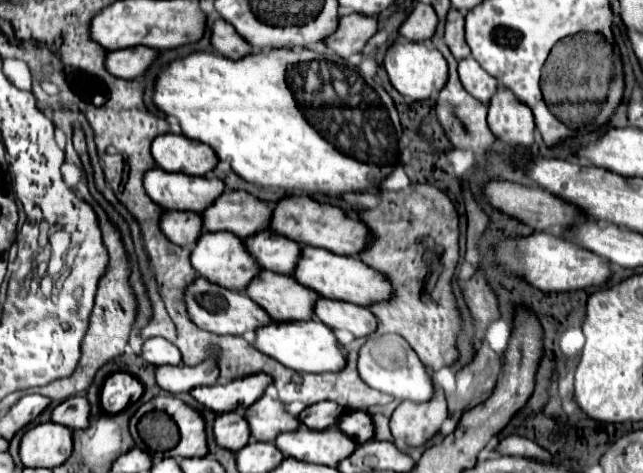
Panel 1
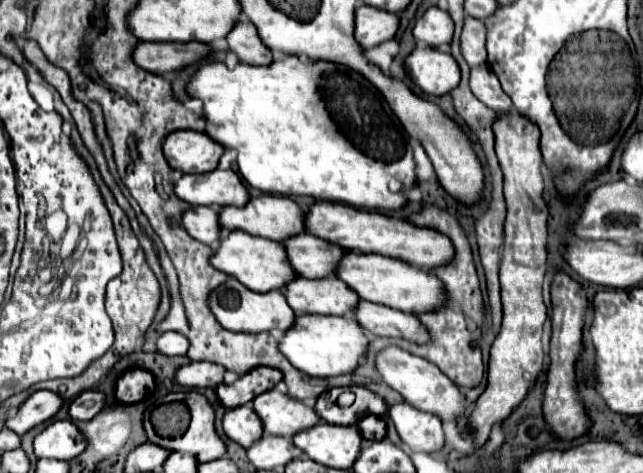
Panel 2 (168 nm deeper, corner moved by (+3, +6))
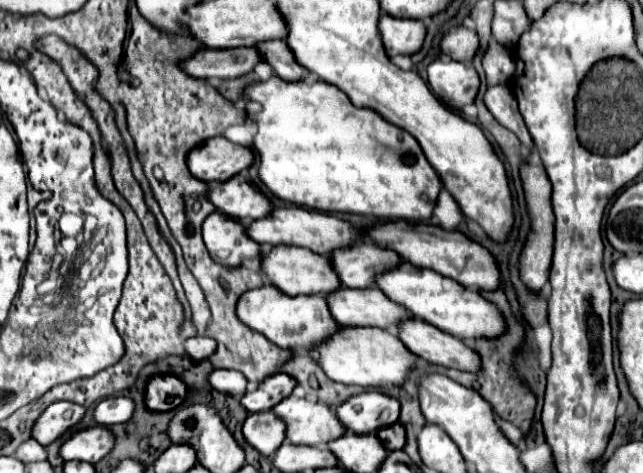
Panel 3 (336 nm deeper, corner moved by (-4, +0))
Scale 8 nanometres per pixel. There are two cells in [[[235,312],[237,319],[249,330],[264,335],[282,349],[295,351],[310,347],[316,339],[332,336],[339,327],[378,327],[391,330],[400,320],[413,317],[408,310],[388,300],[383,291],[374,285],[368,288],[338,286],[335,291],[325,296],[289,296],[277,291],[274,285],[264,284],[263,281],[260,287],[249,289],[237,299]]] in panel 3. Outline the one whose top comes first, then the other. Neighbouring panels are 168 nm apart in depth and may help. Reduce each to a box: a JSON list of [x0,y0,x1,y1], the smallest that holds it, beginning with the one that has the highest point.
[[235,281,339,351],[325,286,413,329]]

